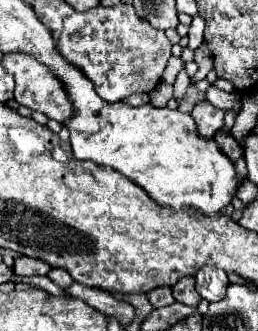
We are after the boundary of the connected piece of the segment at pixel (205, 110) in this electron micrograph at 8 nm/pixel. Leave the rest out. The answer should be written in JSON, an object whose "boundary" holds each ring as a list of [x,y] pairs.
{"boundary":[[[208,100],[198,102],[196,108],[192,110],[192,118],[198,124],[198,134],[204,138],[214,138],[214,134],[222,128],[222,120],[224,120],[224,112],[214,108]]]}

